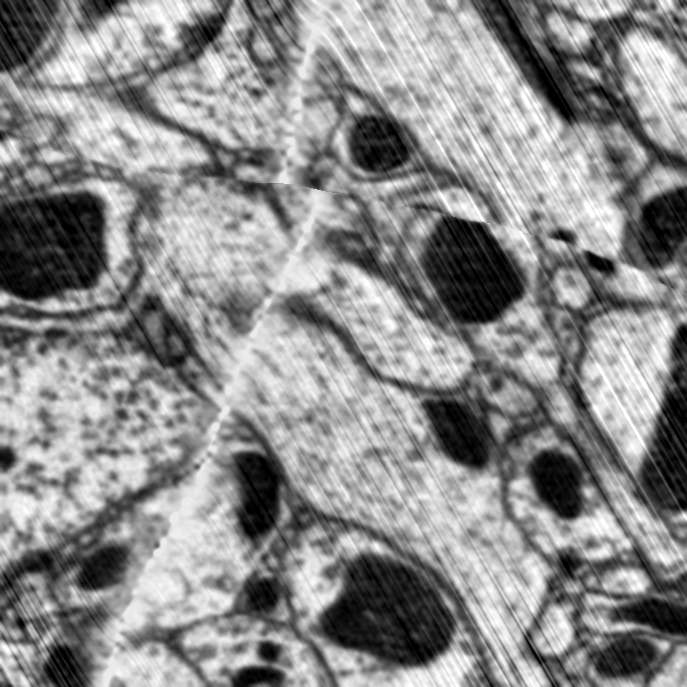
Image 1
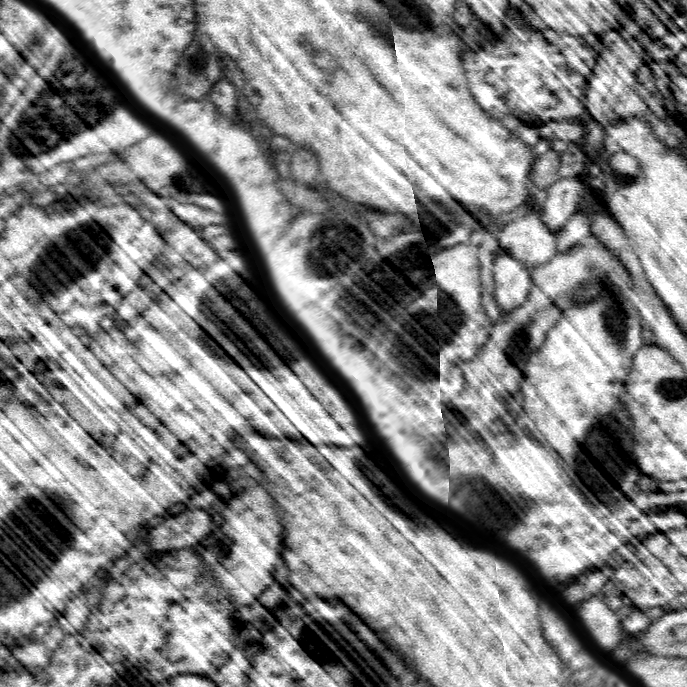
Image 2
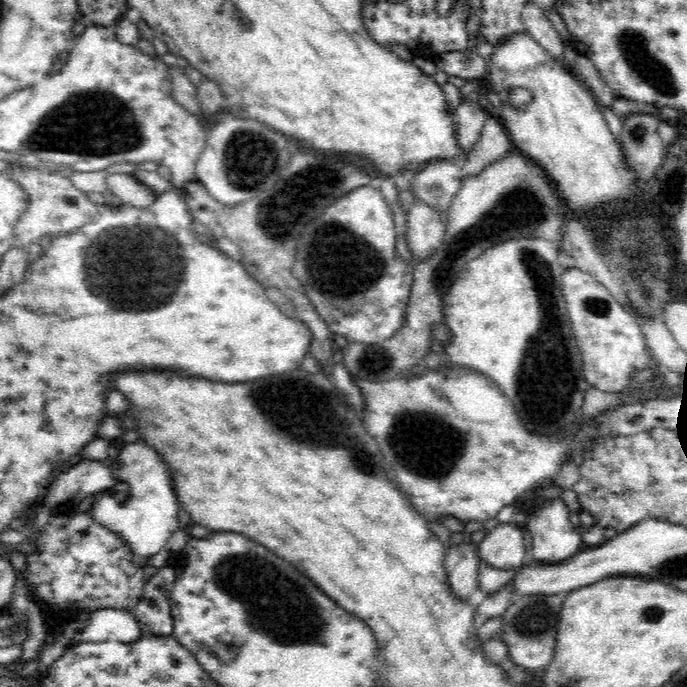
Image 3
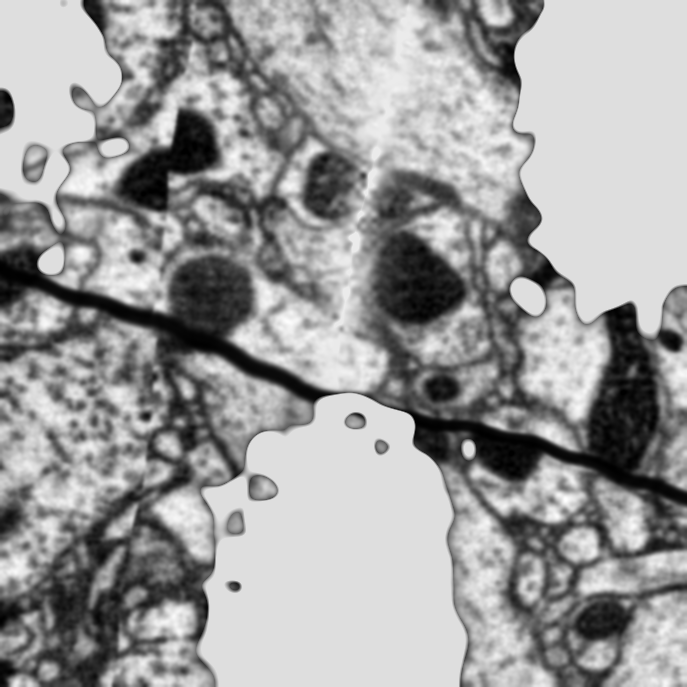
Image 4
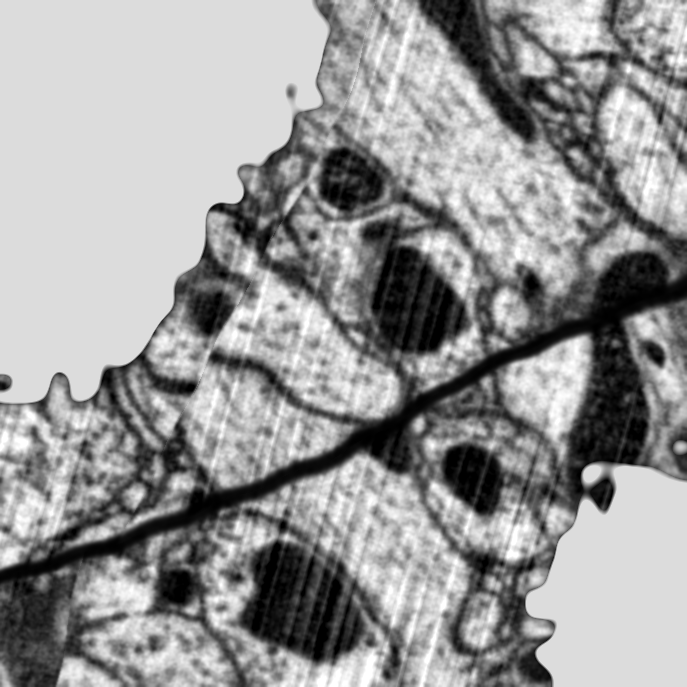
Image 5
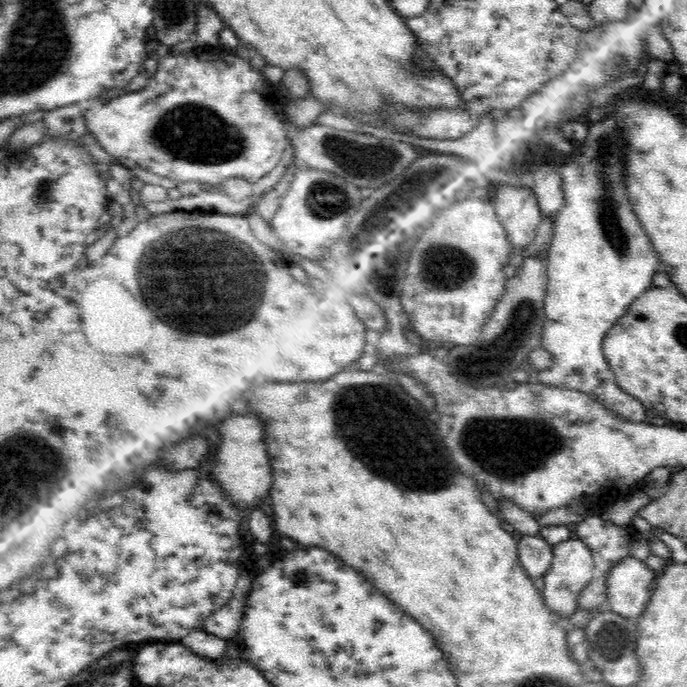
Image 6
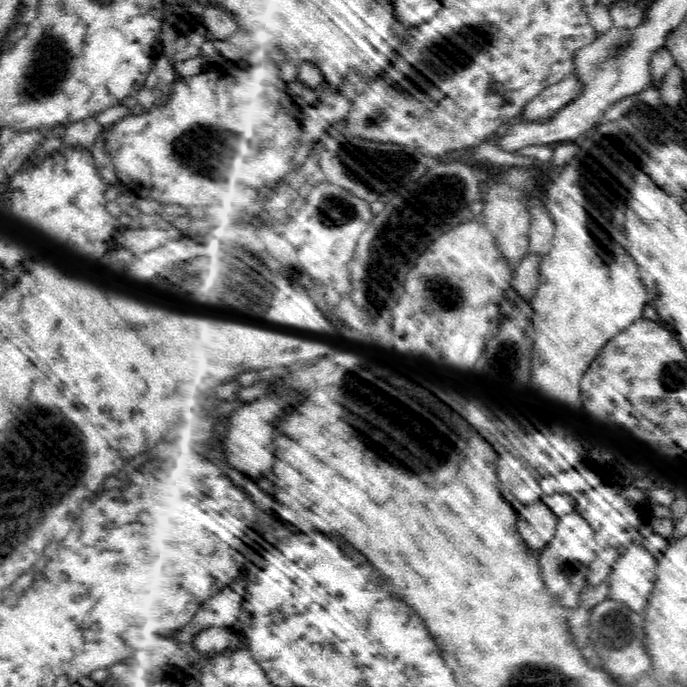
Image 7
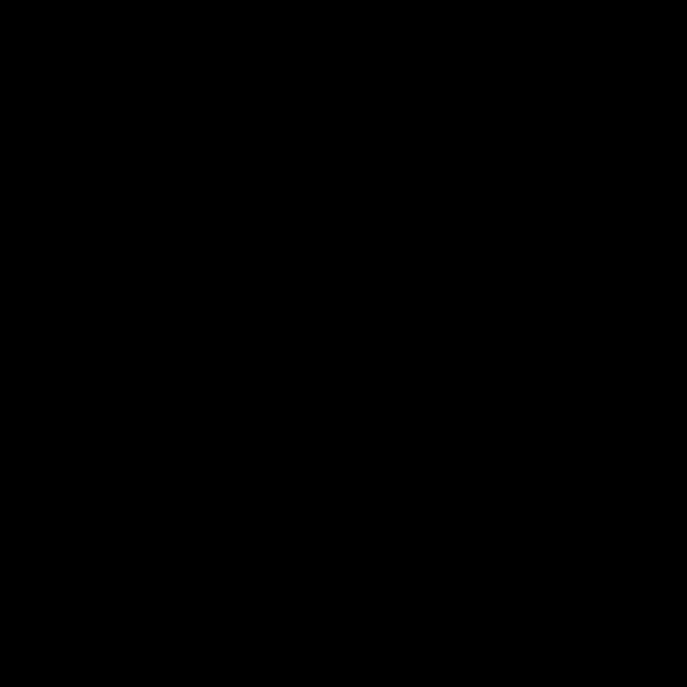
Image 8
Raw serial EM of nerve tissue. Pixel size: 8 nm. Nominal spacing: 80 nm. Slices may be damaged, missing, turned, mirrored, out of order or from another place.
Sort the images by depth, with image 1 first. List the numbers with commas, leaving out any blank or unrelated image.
1, 5, 4, 3, 2, 6, 7

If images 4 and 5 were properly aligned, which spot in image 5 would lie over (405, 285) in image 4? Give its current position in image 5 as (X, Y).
(413, 303)

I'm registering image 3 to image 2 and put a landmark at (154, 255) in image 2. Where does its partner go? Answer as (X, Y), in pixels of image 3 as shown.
(26, 207)

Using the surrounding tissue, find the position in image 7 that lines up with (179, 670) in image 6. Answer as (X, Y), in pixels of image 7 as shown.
(173, 661)

